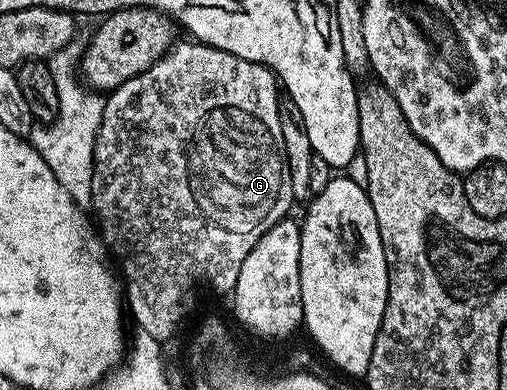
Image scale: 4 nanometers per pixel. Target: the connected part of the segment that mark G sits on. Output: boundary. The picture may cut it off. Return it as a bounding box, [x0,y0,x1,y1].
[88,39,294,343]

